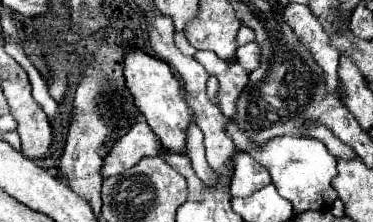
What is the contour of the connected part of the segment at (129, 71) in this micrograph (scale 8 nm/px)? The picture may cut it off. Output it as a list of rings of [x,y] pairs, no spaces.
[[[129,50],[125,54],[125,84],[133,94],[135,106],[141,110],[141,114],[147,118],[147,124],[151,130],[159,136],[161,144],[169,152],[185,154],[187,148],[187,130],[195,122],[195,114],[185,102],[185,96],[181,94],[181,84],[169,70],[169,66],[161,60],[155,60],[147,56],[141,50]]]

